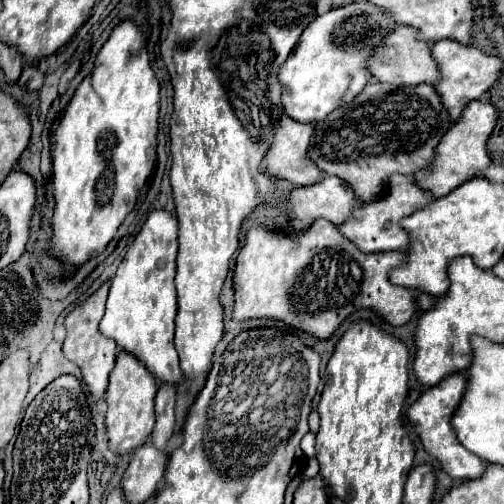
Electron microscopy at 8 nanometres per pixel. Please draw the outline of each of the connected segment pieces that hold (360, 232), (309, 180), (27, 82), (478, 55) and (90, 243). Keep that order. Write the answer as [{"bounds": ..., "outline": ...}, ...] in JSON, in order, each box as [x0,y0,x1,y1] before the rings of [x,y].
[{"bounds":[339,176,433,252],"outline":[[[391,176],[389,178],[389,186],[387,186],[387,194],[383,194],[383,198],[371,202],[371,204],[363,204],[355,210],[355,216],[349,218],[339,230],[343,236],[347,236],[361,252],[387,252],[387,250],[407,250],[407,246],[411,244],[411,234],[401,228],[401,220],[405,216],[411,216],[413,212],[425,208],[427,204],[433,202],[433,198],[411,178],[411,176]]]},{"bounds":[263,114,323,186],"outline":[[[287,114],[281,116],[279,120],[279,128],[275,130],[275,136],[273,136],[273,142],[267,150],[267,156],[263,160],[263,172],[271,172],[273,176],[277,178],[285,178],[297,186],[309,186],[309,184],[315,184],[323,178],[323,172],[319,170],[319,166],[309,160],[307,156],[307,148],[309,148],[309,142],[311,142],[311,132],[313,132],[313,124],[301,124],[293,118],[289,118]]]},{"bounds":[19,64,43,90],"outline":[[[25,64],[21,76],[19,76],[19,84],[27,90],[39,90],[43,84],[43,72],[37,68],[37,64]]]},{"bounds":[433,40,503,118],"outline":[[[439,40],[433,44],[433,58],[439,64],[441,80],[437,82],[435,90],[441,96],[443,106],[447,108],[451,118],[459,118],[463,108],[471,102],[481,98],[491,90],[493,84],[499,82],[499,72],[503,72],[503,58],[501,56],[489,56],[473,46],[463,46],[455,40]]]},{"bounds":[51,20,159,266],"outline":[[[123,20],[113,28],[109,40],[97,54],[95,68],[85,78],[71,102],[67,104],[59,130],[55,132],[53,152],[53,190],[55,190],[55,214],[53,214],[53,242],[51,248],[57,258],[81,266],[91,256],[101,254],[125,216],[133,210],[139,190],[147,182],[155,166],[157,130],[159,130],[159,82],[151,70],[149,54],[141,28],[133,20]]]}]

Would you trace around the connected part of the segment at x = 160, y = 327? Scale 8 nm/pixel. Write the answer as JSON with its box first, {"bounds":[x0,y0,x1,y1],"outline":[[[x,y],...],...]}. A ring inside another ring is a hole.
{"bounds":[101,210,179,382],"outline":[[[153,210],[141,232],[135,236],[125,258],[121,260],[115,278],[111,280],[101,332],[113,338],[121,350],[135,354],[159,382],[179,382],[179,356],[173,346],[175,336],[175,258],[177,258],[179,222],[167,210]]]}

